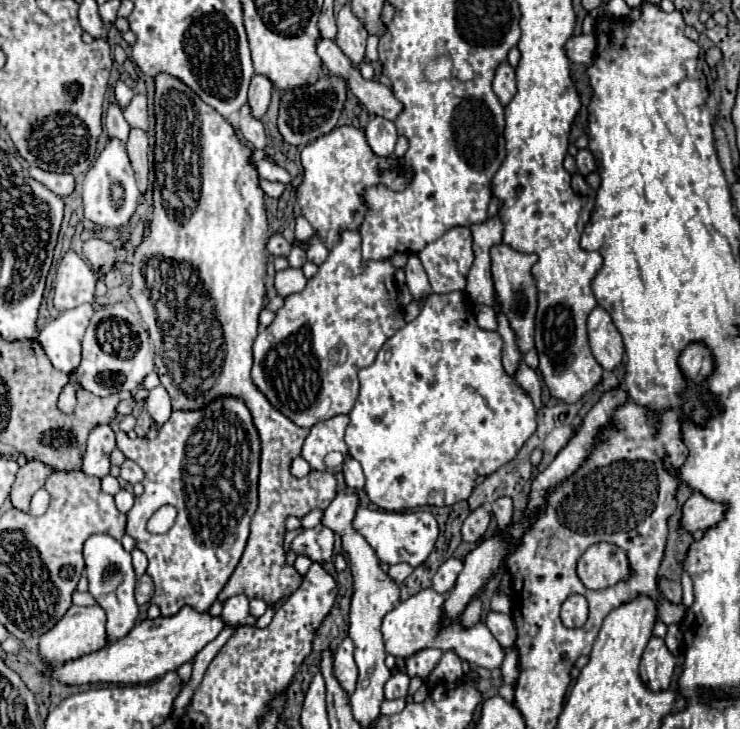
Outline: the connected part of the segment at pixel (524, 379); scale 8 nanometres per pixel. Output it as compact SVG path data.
M524 354L521 356L514 379L516 379L516 381L522 385L522 389L532 397L534 407L538 410L540 409L540 405L542 405L541 395L543 382L538 372L526 365L523 357Z

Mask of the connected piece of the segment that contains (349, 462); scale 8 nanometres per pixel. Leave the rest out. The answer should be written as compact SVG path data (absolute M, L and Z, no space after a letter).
M346 457L346 459L344 459L342 473L344 473L346 485L348 485L350 489L360 491L360 489L364 487L364 473L362 473L362 467L360 467L360 463L354 461L352 457Z

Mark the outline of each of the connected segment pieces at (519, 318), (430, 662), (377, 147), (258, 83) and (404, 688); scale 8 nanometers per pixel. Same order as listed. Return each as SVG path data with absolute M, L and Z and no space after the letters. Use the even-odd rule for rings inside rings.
M500 243L490 249L490 257L492 257L494 289L496 289L500 307L504 309L506 317L510 319L512 329L518 335L520 351L528 353L534 349L534 315L536 315L536 303L538 303L538 297L536 297L538 289L536 289L536 283L530 275L532 265L536 263L536 255L534 253L520 253L520 251L514 251L512 247Z
M422 649L420 653L414 653L412 657L406 657L406 673L410 677L420 675L420 677L428 677L430 671L438 665L442 657L440 649Z
M374 117L366 125L366 141L374 155L378 157L390 157L394 153L398 133L394 122L384 117Z
M254 75L248 91L248 105L252 111L254 119L262 119L268 105L270 105L270 93L272 93L272 83L266 77Z
M394 673L386 681L386 699L392 701L392 699L406 697L408 695L408 683L410 683L410 677L406 673Z

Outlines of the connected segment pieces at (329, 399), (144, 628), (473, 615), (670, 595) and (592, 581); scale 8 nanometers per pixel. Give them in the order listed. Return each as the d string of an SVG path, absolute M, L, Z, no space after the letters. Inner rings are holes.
M344 229L340 231L340 241L332 247L328 259L318 267L318 273L308 281L306 289L302 293L296 293L296 295L288 295L286 301L284 301L284 307L278 309L276 313L276 319L270 327L266 327L258 339L256 339L256 345L254 345L254 367L252 367L252 381L256 383L256 387L268 397L268 401L282 413L286 415L290 421L294 421L296 425L300 427L314 427L316 423L322 423L326 419L332 419L336 415L348 415L352 411L352 405L358 397L358 371L362 367L368 367L372 365L372 361L376 359L376 353L382 349L384 341L388 337L392 337L392 333L396 333L396 329L402 329L406 325L404 321L404 311L402 311L402 305L396 301L398 299L398 289L396 289L396 283L394 283L394 267L390 265L390 261L364 261L360 257L360 233L356 229Z
M184 607L174 617L158 617L154 621L146 619L134 625L126 637L106 645L100 651L88 653L74 661L66 661L64 665L52 665L48 673L64 685L148 683L148 681L160 679L168 671L178 669L186 661L192 661L198 655L198 651L222 631L222 627L224 623L220 617L214 619L208 613L196 613L192 607Z
M474 597L462 613L462 625L474 625L480 621L480 597Z
M658 577L658 589L660 593L672 601L672 603L682 603L682 587L680 583L674 583L674 581L668 581L666 577Z
M596 543L578 559L576 573L588 589L608 589L632 577L626 553L612 543Z

